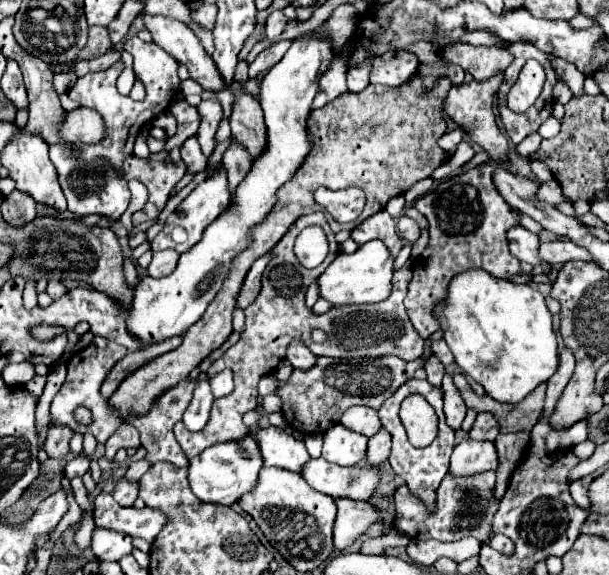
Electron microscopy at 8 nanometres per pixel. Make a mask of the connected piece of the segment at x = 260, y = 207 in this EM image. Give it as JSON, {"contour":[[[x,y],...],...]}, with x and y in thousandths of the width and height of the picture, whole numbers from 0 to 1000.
{"contour":[[[511,57],[504,68],[484,68],[468,99],[435,130],[429,144],[429,186],[438,217],[438,259],[425,277],[415,280],[409,304],[386,332],[383,353],[337,398],[333,416],[314,437],[294,447],[291,468],[278,482],[251,485],[241,478],[228,485],[222,499],[218,537],[209,551],[209,576],[235,600],[251,600],[278,586],[300,583],[333,551],[340,530],[350,523],[366,485],[373,482],[383,447],[409,426],[412,395],[429,388],[438,370],[445,370],[455,346],[455,329],[484,304],[511,263],[504,203],[524,155],[524,134],[540,120],[547,103],[547,78]]]}

